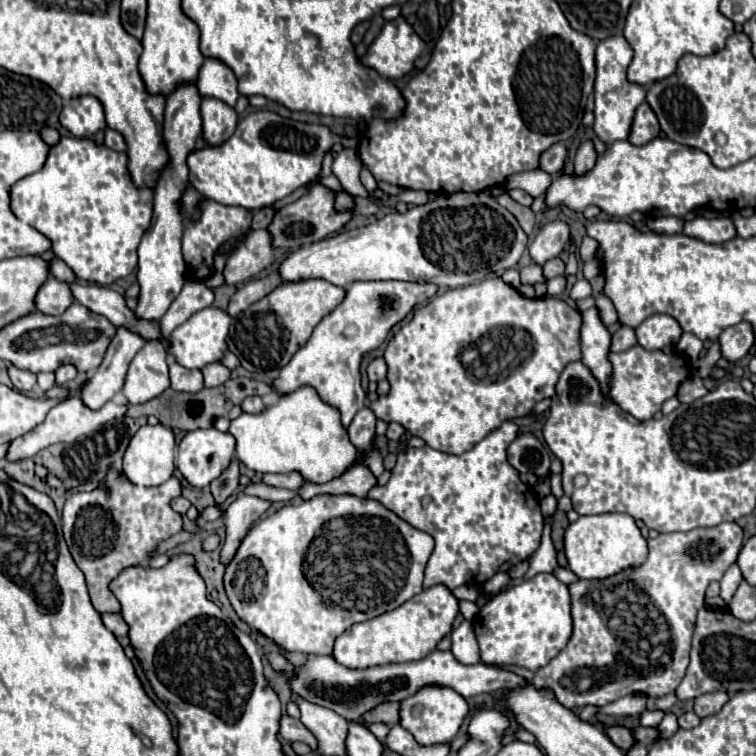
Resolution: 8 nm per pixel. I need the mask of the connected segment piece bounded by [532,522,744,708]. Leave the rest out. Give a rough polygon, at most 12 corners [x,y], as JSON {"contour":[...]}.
{"contour":[[734,522],[648,538],[570,584],[574,632],[534,688],[566,708],[660,698],[688,668]]}

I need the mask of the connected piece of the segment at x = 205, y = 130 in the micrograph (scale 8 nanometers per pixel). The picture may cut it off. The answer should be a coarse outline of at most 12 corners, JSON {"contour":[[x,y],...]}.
{"contour":[[202,100],[202,136],[208,146],[224,144],[238,124],[234,108]]}

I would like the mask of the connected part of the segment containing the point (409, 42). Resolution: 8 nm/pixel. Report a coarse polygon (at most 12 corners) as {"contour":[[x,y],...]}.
{"contour":[[398,16],[384,24],[362,62],[396,80],[424,42]]}

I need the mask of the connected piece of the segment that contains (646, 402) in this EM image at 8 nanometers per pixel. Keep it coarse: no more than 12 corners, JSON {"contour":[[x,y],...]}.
{"contour":[[634,346],[610,354],[610,396],[650,420],[690,376],[684,358]]}

